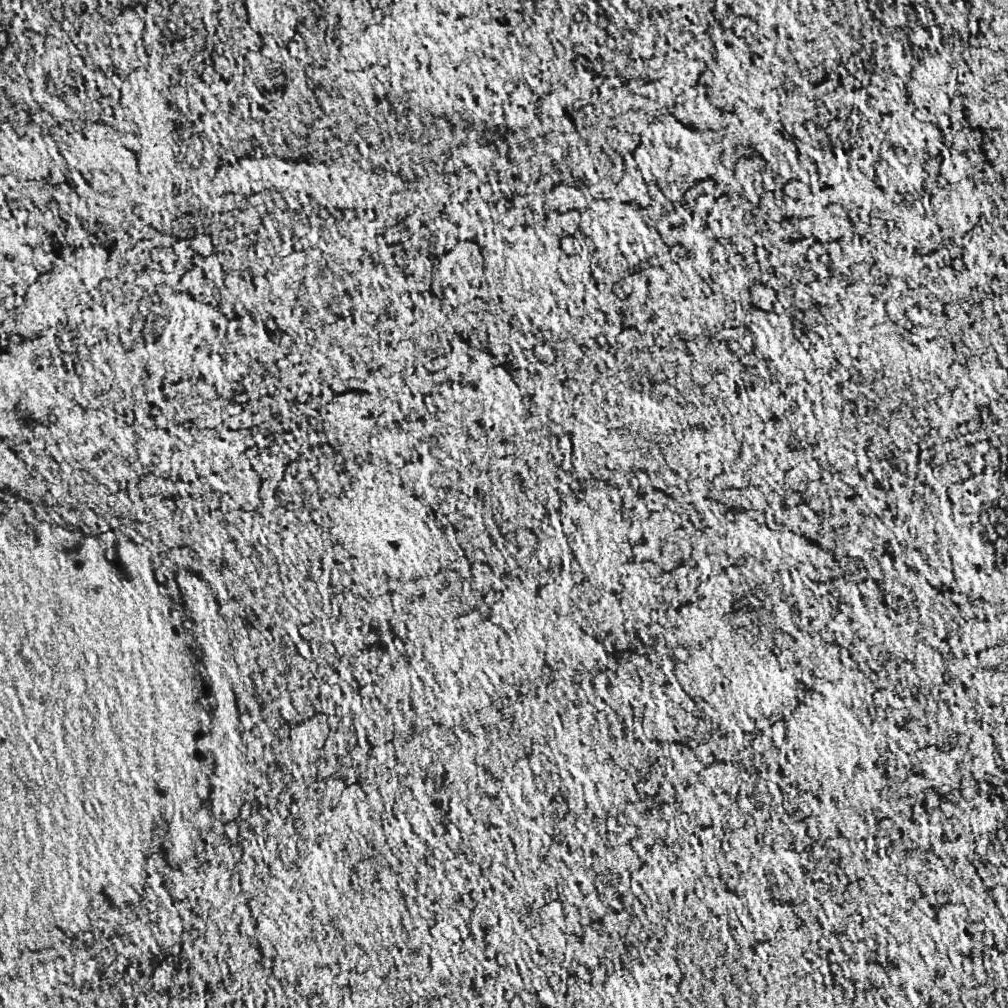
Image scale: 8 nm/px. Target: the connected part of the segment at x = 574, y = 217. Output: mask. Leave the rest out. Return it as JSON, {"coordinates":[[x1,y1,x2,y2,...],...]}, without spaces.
{"coordinates":[[569,209,559,217,559,221,555,225,563,235,573,235,579,229,579,223,581,223,581,211]]}

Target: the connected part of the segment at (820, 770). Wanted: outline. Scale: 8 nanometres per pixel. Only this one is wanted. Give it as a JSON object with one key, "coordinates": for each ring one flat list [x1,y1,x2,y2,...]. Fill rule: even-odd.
{"coordinates":[[823,641,816,655,807,693,787,719,787,735,779,747,777,761,793,785,813,793,821,801,829,801,843,793,851,775,875,769,879,761,879,737,871,723,877,705,869,677,839,643]]}

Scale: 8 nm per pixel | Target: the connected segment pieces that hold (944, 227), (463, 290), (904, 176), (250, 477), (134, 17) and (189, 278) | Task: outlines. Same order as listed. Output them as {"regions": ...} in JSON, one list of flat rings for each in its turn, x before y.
{"regions":[[[971,179,941,187,931,195,931,217,949,241,959,241,969,233,979,213,979,197]],[[459,239,449,251,445,251,443,255,437,257,437,267,435,267,435,281,439,285,439,293,443,303,449,309,467,309,467,305,477,297,481,283,485,281,483,275,485,269,485,259,483,259,483,251,479,247,479,243,469,241,469,239]],[[897,149,893,159,883,161,877,167,877,175,873,181,883,189,891,189,891,191,897,191,903,195,913,193,913,191,921,189,921,185,923,185,921,165,923,163,919,159]],[[235,469,227,483,229,509,253,509,259,503,261,477,251,469]],[[133,5,121,11,117,17,117,25,121,31,131,33,133,39,143,35,143,17,145,17,145,7,143,5]],[[189,267,185,273,181,273,181,277,179,277,179,281,177,281,175,287,179,291,183,291,183,293,189,293,189,295,201,295,203,285,205,285,205,279,199,273,199,269]]]}

